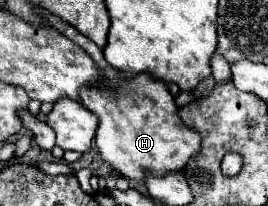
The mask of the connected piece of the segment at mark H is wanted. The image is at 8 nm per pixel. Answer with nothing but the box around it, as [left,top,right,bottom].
[47,16,201,186]

